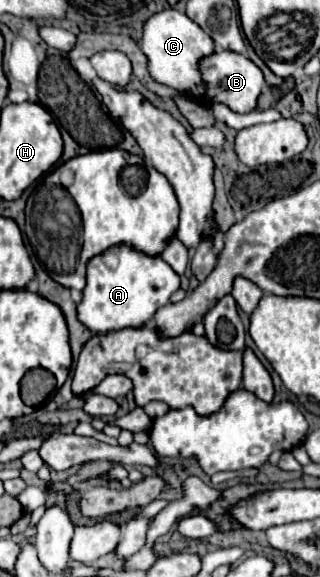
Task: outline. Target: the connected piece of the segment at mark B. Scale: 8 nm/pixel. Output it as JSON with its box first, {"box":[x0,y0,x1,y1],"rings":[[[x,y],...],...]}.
{"box":[198,51,264,113],"rings":[[[214,51],[212,55],[202,57],[198,67],[206,85],[206,97],[212,103],[224,103],[236,113],[250,113],[256,109],[256,99],[264,87],[264,75],[248,57],[234,51]]]}

